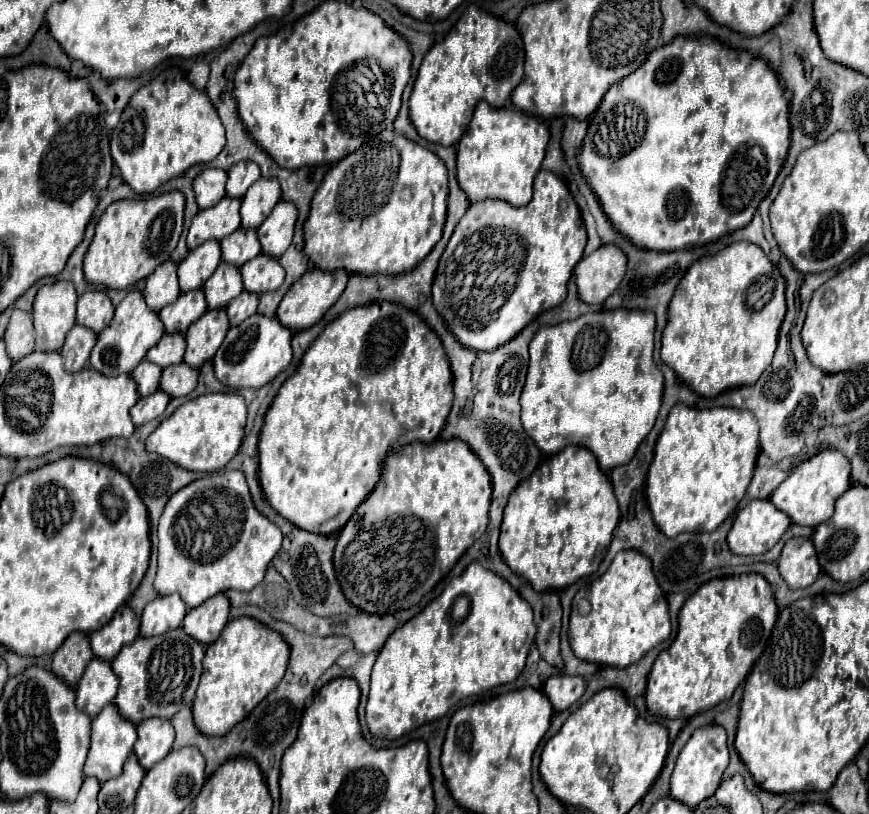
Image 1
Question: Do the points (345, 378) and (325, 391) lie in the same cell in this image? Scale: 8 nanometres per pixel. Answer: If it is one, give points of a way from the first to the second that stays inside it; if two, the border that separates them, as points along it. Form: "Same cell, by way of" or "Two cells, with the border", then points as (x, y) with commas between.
Same cell, by way of (335, 384)

